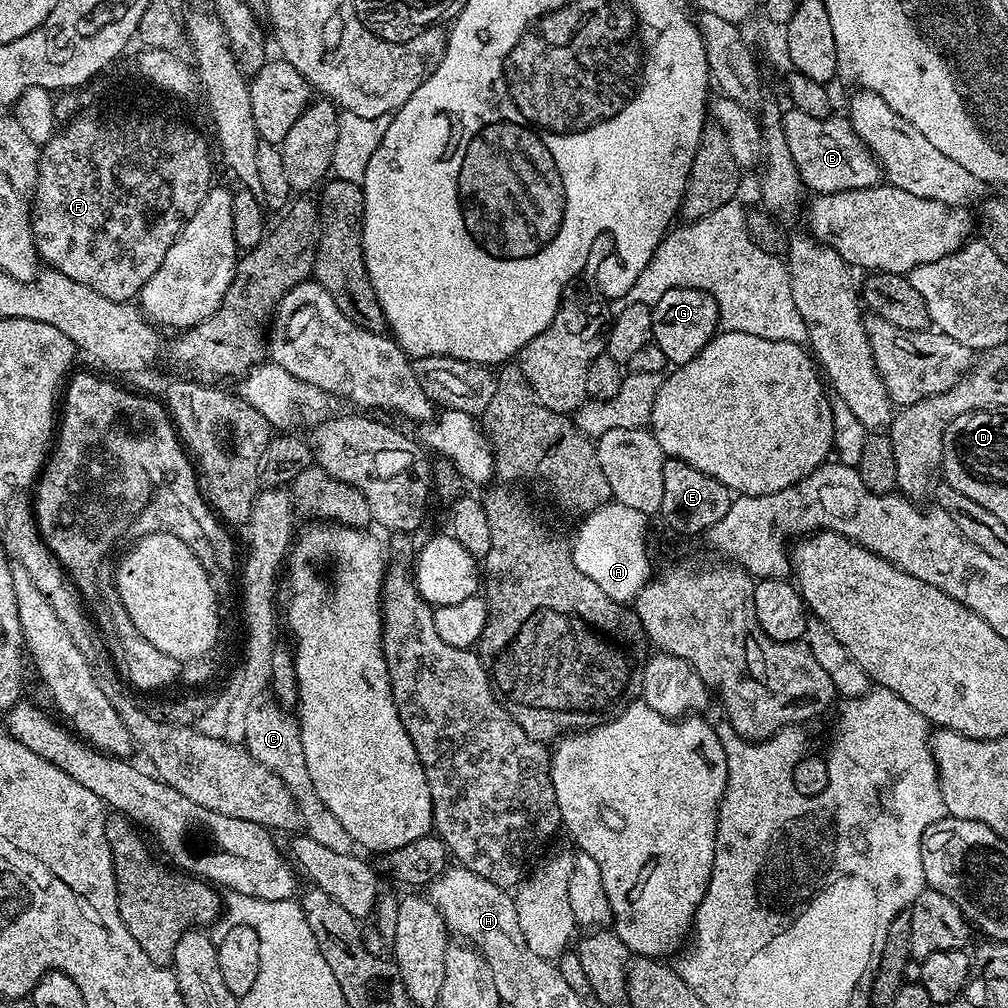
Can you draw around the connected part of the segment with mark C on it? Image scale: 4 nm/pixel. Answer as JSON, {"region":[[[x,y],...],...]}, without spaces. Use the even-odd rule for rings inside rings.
{"region":[[[275,702],[264,703],[253,704],[246,714],[243,747],[248,749],[248,753],[255,760],[262,762],[262,766],[274,770],[274,774],[278,774],[278,778],[286,782],[304,819],[303,831],[310,838],[314,838],[314,842],[322,842],[322,846],[335,850],[337,854],[352,852],[354,841],[350,834],[346,834],[346,826],[342,826],[342,822],[338,822],[338,818],[334,818],[334,814],[326,810],[322,798],[318,798],[318,790],[314,790],[314,782],[310,782],[310,770],[306,770],[306,754],[302,754],[302,738],[297,717],[287,716],[284,713],[287,711]]]}

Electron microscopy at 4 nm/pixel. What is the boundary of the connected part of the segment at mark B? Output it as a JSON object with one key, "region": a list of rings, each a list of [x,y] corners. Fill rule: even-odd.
{"region":[[[789,107],[781,115],[780,125],[786,134],[790,158],[794,158],[794,166],[798,166],[798,174],[809,193],[862,190],[881,183],[882,171],[879,161],[852,129],[850,120],[839,120],[838,116],[833,114],[825,120],[819,120],[810,118],[810,114],[802,114],[802,110],[794,107]]]}

